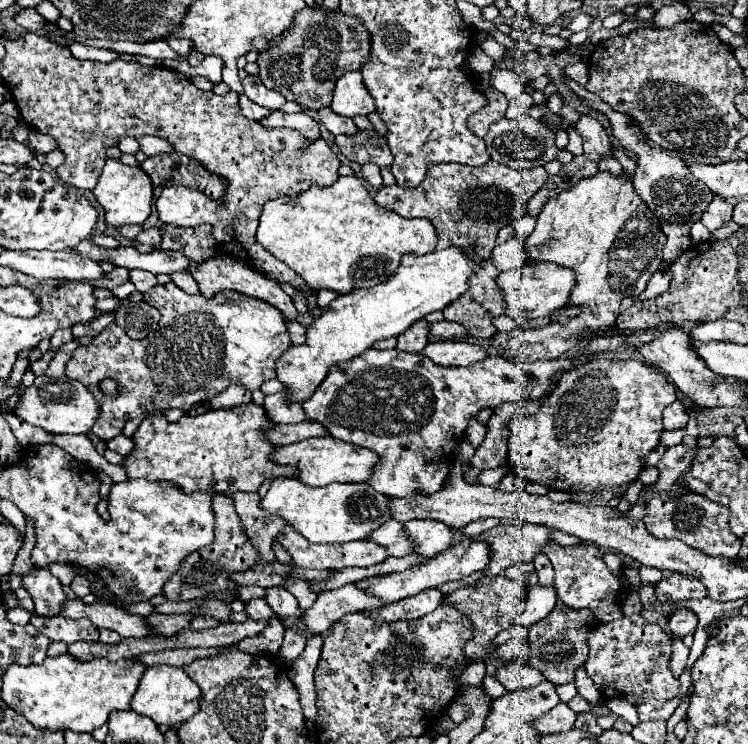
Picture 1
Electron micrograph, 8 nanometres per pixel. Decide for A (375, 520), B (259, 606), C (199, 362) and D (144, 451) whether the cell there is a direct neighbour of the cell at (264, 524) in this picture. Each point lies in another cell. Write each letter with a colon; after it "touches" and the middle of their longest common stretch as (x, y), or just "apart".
A: touches (271, 513)
B: apart
C: apart
D: touches (243, 491)

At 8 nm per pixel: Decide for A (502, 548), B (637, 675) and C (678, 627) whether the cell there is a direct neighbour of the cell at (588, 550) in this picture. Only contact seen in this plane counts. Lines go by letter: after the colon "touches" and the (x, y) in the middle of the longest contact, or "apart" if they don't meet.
A: touches (545, 546)
B: touches (611, 619)
C: apart

